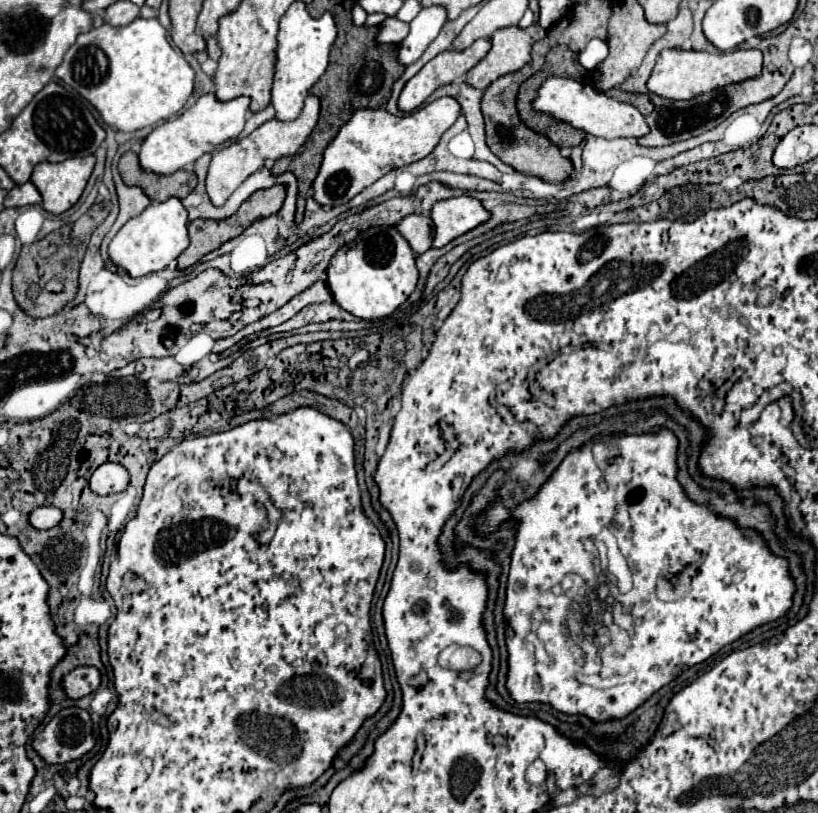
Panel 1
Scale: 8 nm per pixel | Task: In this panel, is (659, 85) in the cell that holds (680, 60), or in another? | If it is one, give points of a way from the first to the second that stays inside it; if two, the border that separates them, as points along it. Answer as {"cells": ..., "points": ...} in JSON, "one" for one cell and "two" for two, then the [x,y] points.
{"cells":"one","points":[[674,75]]}

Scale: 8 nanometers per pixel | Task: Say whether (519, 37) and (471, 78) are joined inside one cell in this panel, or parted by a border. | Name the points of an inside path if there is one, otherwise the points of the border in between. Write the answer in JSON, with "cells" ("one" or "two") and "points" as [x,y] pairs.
{"cells":"one","points":[[505,59]]}

